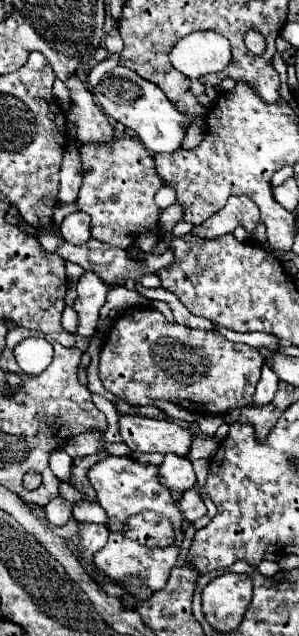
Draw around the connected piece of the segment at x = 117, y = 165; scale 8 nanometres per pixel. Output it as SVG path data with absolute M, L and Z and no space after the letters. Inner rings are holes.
M128 136L102 146L84 144L80 152L84 182L76 204L92 218L92 238L124 250L128 246L136 246L146 254L154 254L160 242L158 216L162 214L154 202L154 194L162 188L164 180L154 166L152 154L138 140Z

